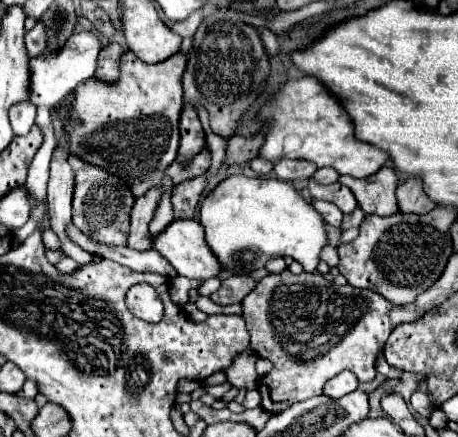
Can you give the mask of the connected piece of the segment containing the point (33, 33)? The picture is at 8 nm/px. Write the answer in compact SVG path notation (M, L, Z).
M37 23L27 35L25 35L25 47L29 51L29 55L39 55L45 51L47 47L47 31L45 31L45 23Z

